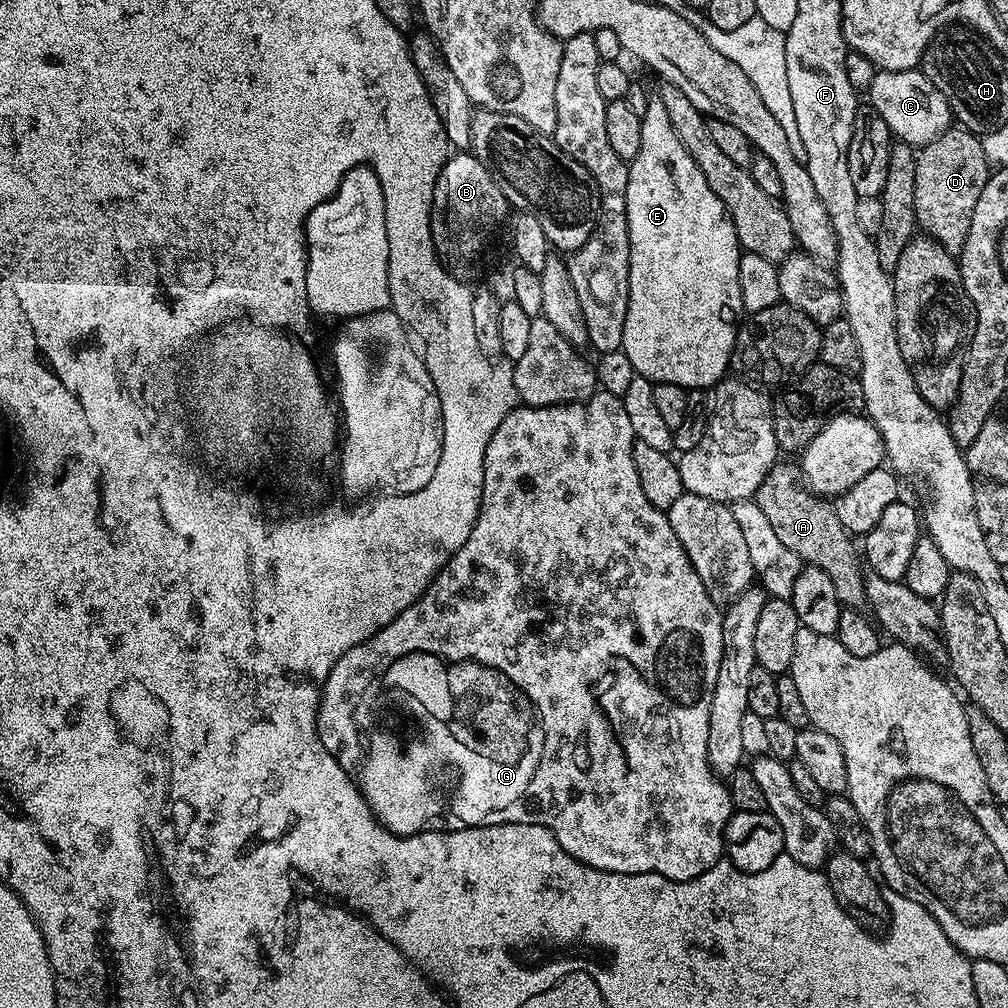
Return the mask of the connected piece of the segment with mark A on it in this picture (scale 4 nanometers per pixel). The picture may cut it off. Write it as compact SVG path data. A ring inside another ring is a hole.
M777 462L773 464L764 481L758 486L754 499L762 510L762 514L766 514L770 526L774 526L774 534L778 534L778 542L782 542L786 550L794 550L794 554L798 554L798 558L805 565L813 564L818 566L818 570L826 570L826 574L830 574L830 582L834 582L834 591L838 593L838 598L844 608L860 610L865 607L864 578L866 572L862 567L857 545L856 548L852 545L853 537L844 529L842 522L838 522L835 507L827 499L806 490L802 483L802 473L795 463Z

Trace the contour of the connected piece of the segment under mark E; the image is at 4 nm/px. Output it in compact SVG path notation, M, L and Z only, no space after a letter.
M658 98L649 99L646 114L640 117L642 122L642 143L638 154L628 166L628 181L626 182L626 218L630 230L630 294L628 295L628 309L626 310L626 326L624 327L624 347L622 351L634 366L637 376L645 376L653 384L670 382L674 386L682 386L689 390L702 388L715 389L721 380L725 379L732 363L732 347L736 341L736 329L742 320L744 307L742 294L738 290L738 262L742 249L728 211L722 206L718 194L710 190L710 182L698 170L694 158L682 146L678 134L674 134L674 126L670 126L670 117L666 115L666 106Z

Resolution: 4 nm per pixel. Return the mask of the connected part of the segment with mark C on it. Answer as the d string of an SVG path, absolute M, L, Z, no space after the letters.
M877 71L874 82L866 89L866 96L872 99L871 111L877 112L893 137L904 144L923 146L932 143L953 127L954 117L946 98L928 81L923 71Z

